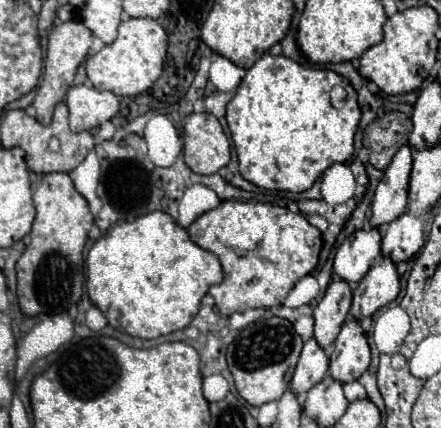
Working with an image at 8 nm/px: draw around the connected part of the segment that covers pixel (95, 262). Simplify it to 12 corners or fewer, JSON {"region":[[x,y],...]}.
{"region":[[162,210],[112,224],[86,290],[110,326],[158,338],[224,276]]}

